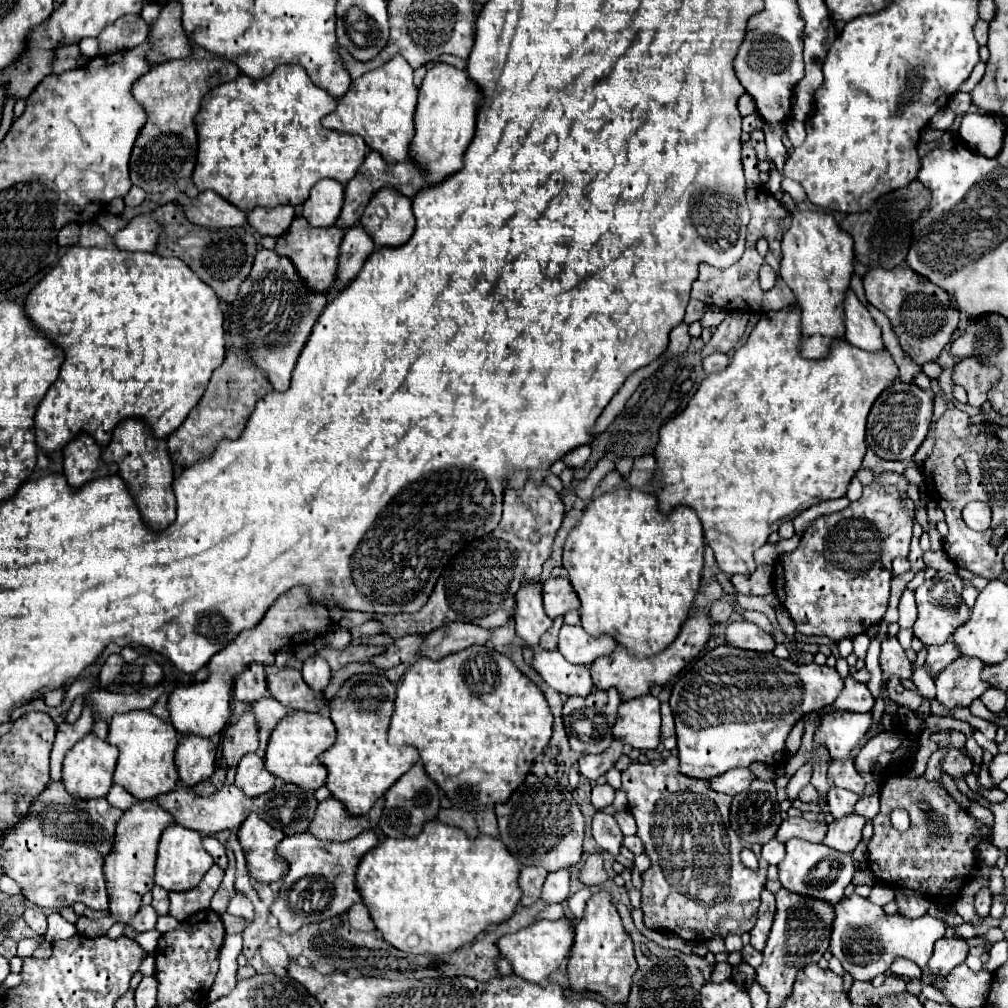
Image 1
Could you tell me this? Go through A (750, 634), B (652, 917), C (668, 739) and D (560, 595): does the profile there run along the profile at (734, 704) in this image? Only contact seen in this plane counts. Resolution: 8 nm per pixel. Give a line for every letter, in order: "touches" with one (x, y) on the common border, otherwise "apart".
A: touches (746, 649)
B: touches (687, 774)
C: touches (674, 724)
D: apart

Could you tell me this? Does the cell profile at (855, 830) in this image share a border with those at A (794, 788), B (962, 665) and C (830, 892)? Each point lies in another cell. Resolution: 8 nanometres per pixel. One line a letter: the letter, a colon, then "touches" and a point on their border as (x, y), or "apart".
A: apart
B: apart
C: touches (835, 849)

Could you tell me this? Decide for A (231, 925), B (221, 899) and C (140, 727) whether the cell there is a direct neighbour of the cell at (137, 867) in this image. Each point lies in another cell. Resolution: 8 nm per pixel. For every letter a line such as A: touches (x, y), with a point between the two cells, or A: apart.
A: apart
B: apart
C: touches (146, 799)

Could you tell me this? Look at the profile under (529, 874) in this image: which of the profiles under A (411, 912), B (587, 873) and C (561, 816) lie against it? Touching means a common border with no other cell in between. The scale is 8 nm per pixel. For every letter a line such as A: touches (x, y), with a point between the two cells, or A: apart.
A: touches (520, 885)
B: apart
C: touches (537, 864)

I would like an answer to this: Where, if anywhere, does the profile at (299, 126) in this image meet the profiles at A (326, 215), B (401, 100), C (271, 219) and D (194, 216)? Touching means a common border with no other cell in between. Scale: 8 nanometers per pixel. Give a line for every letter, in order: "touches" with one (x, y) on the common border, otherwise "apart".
A: touches (318, 181)
B: touches (341, 131)
C: touches (271, 207)
D: touches (224, 199)

